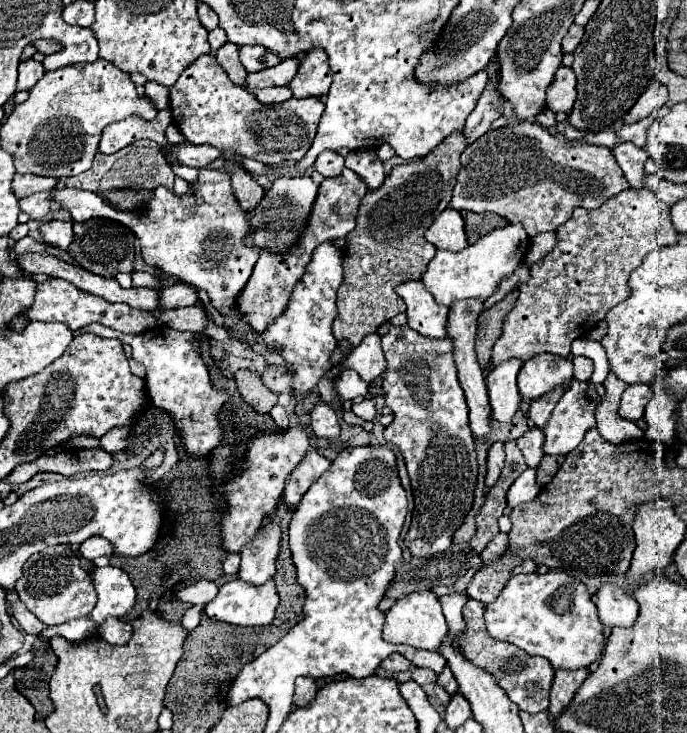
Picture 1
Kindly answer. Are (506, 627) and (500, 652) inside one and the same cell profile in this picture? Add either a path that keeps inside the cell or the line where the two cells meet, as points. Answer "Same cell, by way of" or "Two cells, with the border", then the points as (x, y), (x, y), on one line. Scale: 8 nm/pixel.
Two cells, with the border (486, 606), (484, 614), (485, 625), (493, 639), (517, 646), (529, 655), (544, 657), (548, 659), (548, 662), (554, 669)

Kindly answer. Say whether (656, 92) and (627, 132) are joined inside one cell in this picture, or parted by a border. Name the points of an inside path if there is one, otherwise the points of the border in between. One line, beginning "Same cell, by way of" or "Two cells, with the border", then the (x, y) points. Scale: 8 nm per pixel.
Two cells, with the border (624, 124), (636, 123), (637, 121), (640, 121), (641, 119), (644, 119), (645, 117), (652, 115), (654, 112), (659, 111)

